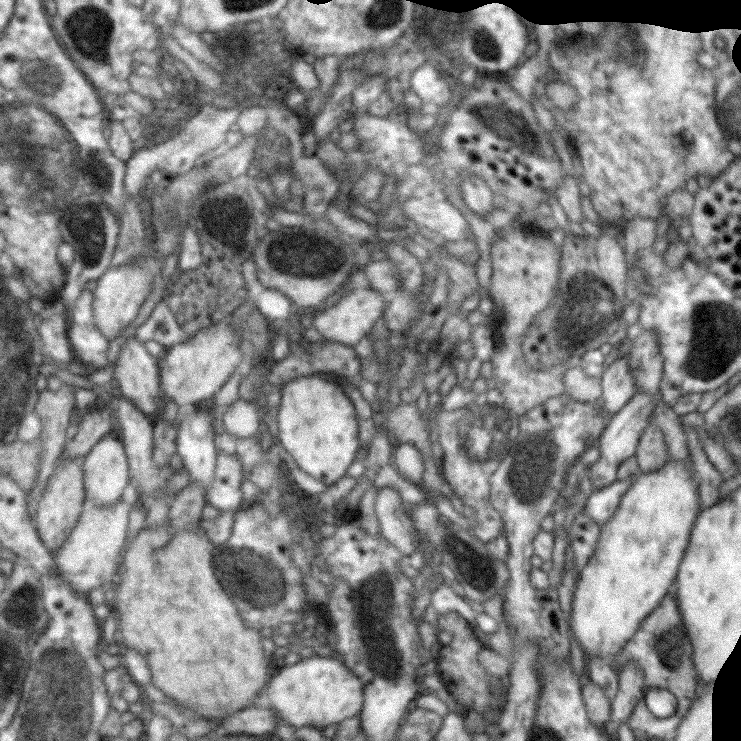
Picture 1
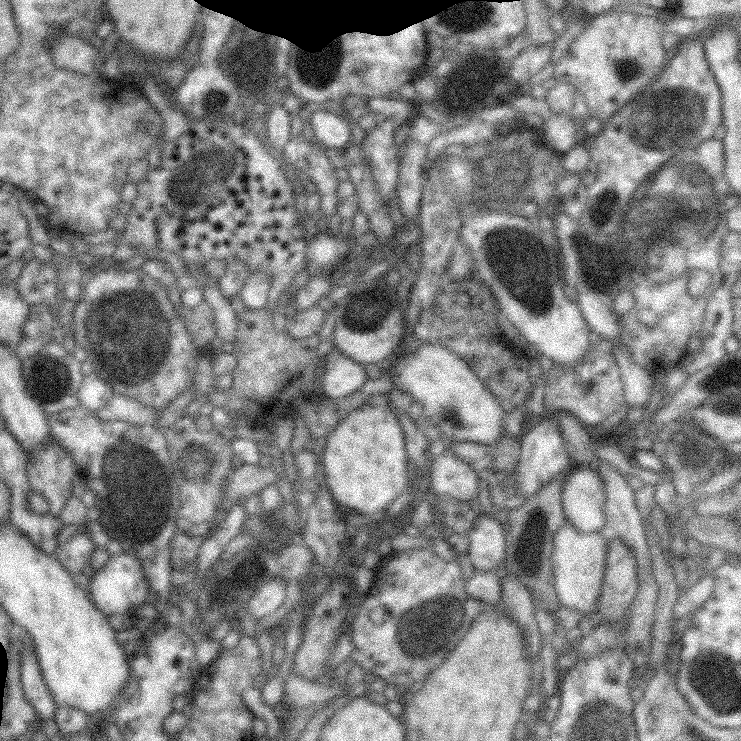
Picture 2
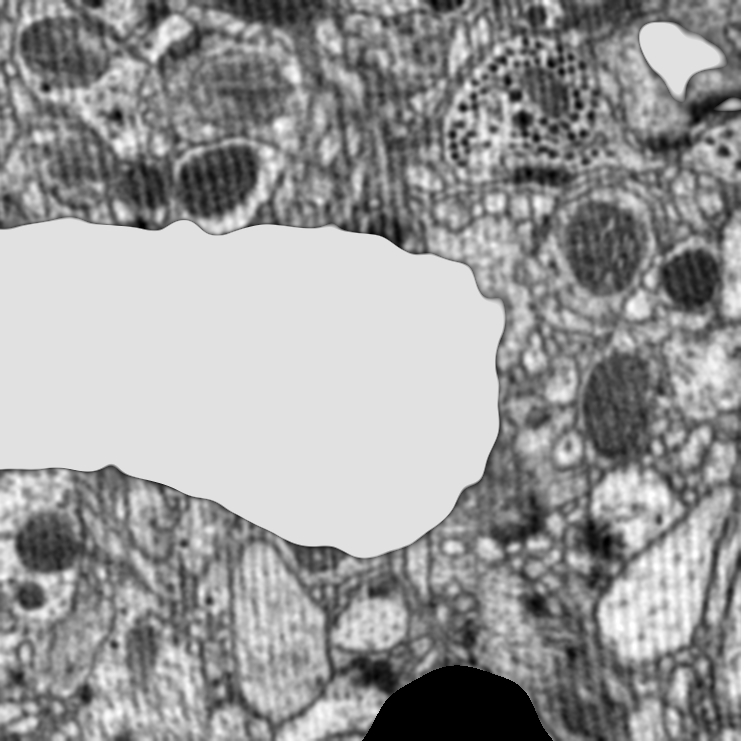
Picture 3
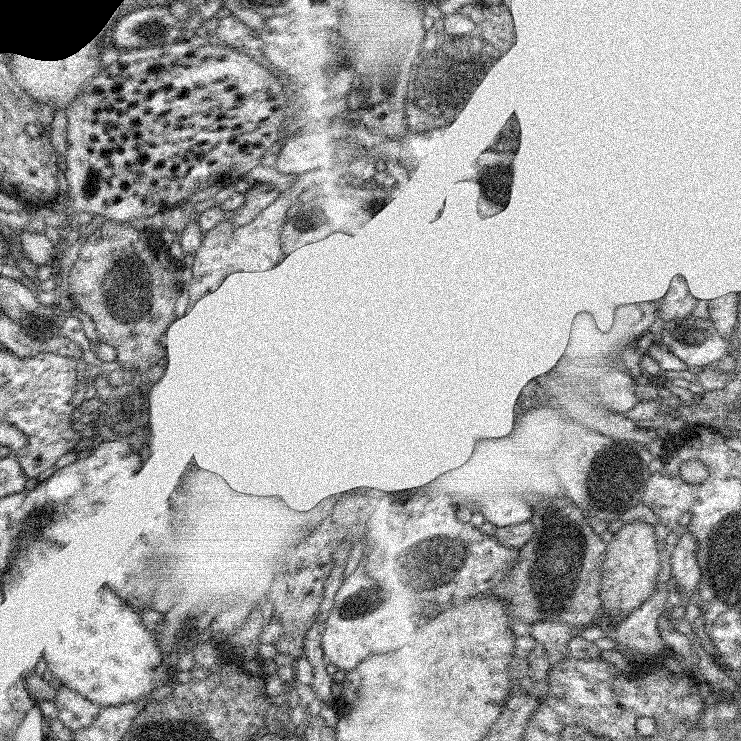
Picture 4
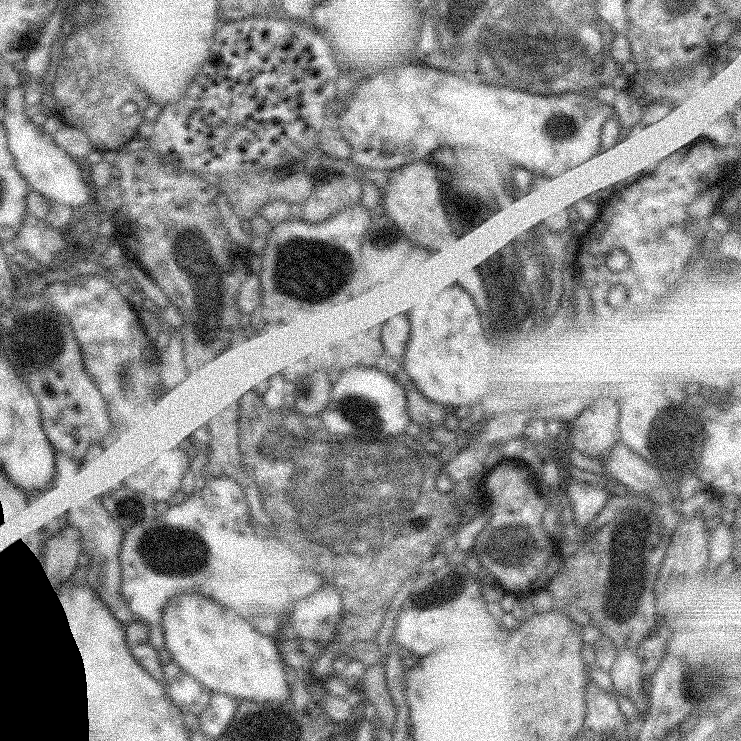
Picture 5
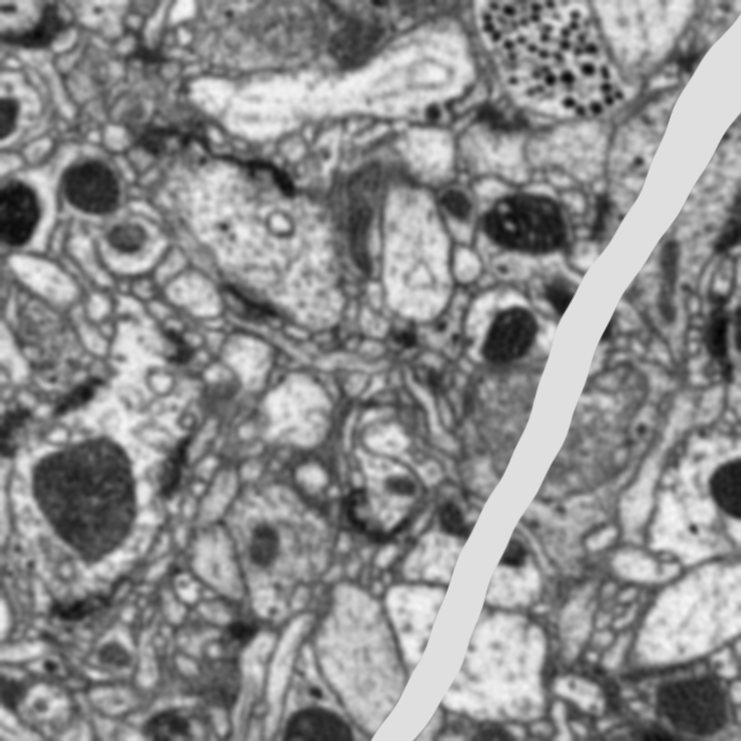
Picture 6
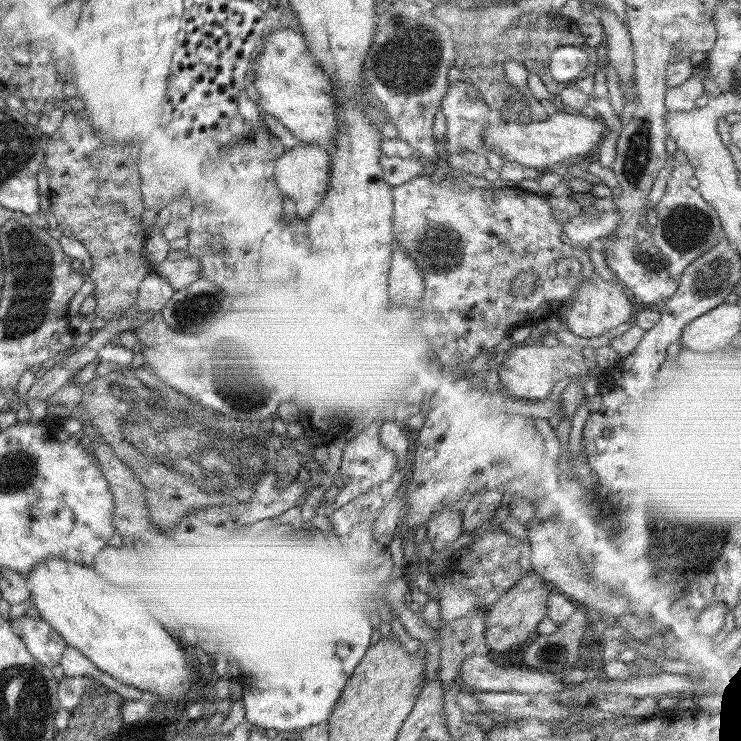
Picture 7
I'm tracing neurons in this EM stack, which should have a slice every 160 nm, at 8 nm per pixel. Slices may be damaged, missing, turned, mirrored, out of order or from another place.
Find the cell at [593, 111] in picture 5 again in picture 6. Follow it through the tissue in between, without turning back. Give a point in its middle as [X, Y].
[417, 76]

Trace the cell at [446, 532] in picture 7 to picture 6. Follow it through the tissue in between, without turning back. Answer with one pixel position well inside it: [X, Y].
[311, 477]

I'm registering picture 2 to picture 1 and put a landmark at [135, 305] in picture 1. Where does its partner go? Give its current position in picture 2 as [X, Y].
[552, 360]

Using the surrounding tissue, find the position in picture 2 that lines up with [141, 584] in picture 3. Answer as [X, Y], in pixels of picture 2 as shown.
[611, 689]

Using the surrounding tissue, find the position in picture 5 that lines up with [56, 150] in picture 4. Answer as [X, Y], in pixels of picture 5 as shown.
[146, 109]

